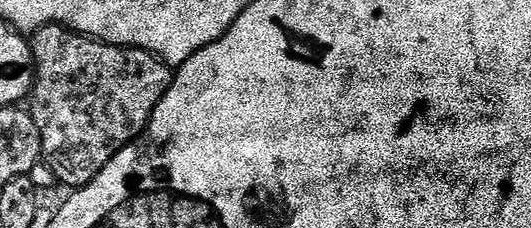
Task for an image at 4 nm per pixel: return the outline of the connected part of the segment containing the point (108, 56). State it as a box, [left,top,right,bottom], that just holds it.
[29,24,173,189]

